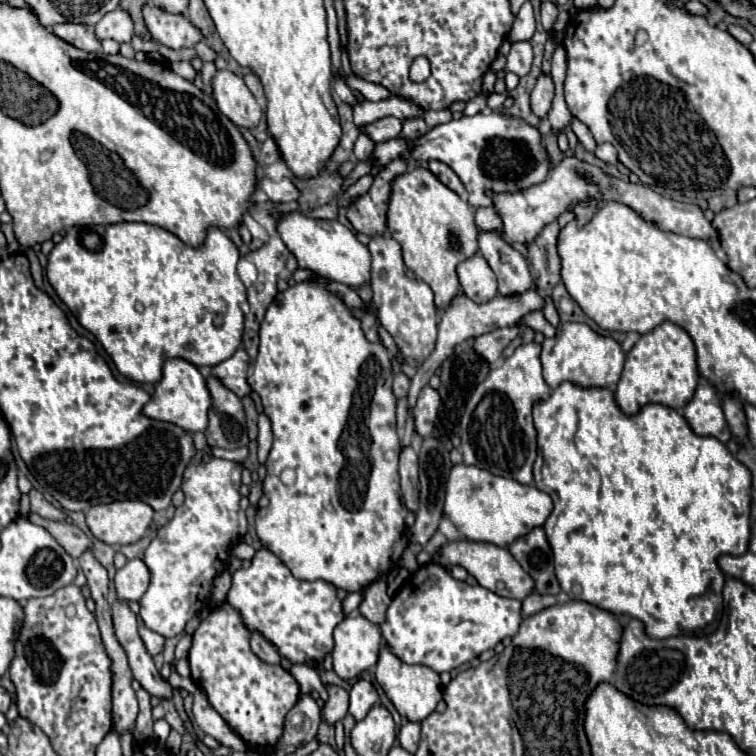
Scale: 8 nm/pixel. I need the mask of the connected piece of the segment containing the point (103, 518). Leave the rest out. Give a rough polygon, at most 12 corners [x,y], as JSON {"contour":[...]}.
{"contour":[[113,501],[87,511],[87,527],[107,545],[143,537],[153,509]]}

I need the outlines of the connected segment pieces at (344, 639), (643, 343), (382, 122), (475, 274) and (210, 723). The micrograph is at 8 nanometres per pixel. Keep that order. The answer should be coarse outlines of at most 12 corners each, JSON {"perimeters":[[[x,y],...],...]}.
{"perimeters":[[[347,615],[333,631],[333,671],[355,679],[377,663],[381,629]],[[665,321],[625,357],[615,401],[675,411],[699,381],[695,345]],[[383,117],[361,129],[375,145],[399,137],[401,121]],[[481,253],[457,265],[461,293],[477,303],[497,295],[497,277]],[[201,689],[193,695],[197,727],[233,751],[247,745],[231,731]]]}

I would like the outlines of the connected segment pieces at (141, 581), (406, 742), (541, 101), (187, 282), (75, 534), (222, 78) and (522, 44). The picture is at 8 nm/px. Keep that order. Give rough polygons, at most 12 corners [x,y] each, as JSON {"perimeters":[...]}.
{"perimeters":[[[131,559],[115,575],[119,601],[139,601],[149,587],[149,571]],[[403,721],[399,743],[415,753],[421,737],[421,725]],[[541,75],[531,93],[531,111],[545,119],[553,101],[553,79]],[[71,227],[47,279],[117,371],[241,345],[237,247]],[[35,513],[29,521],[45,527],[71,555],[93,547],[91,539],[71,523],[47,521]],[[227,69],[213,77],[221,113],[237,127],[259,125],[263,109]],[[529,41],[511,43],[505,69],[529,73],[533,49]]]}

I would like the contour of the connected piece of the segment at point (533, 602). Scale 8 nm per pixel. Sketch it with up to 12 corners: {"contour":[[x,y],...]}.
{"contour":[[531,593],[523,599],[521,615],[529,617],[555,603],[555,597]]}

